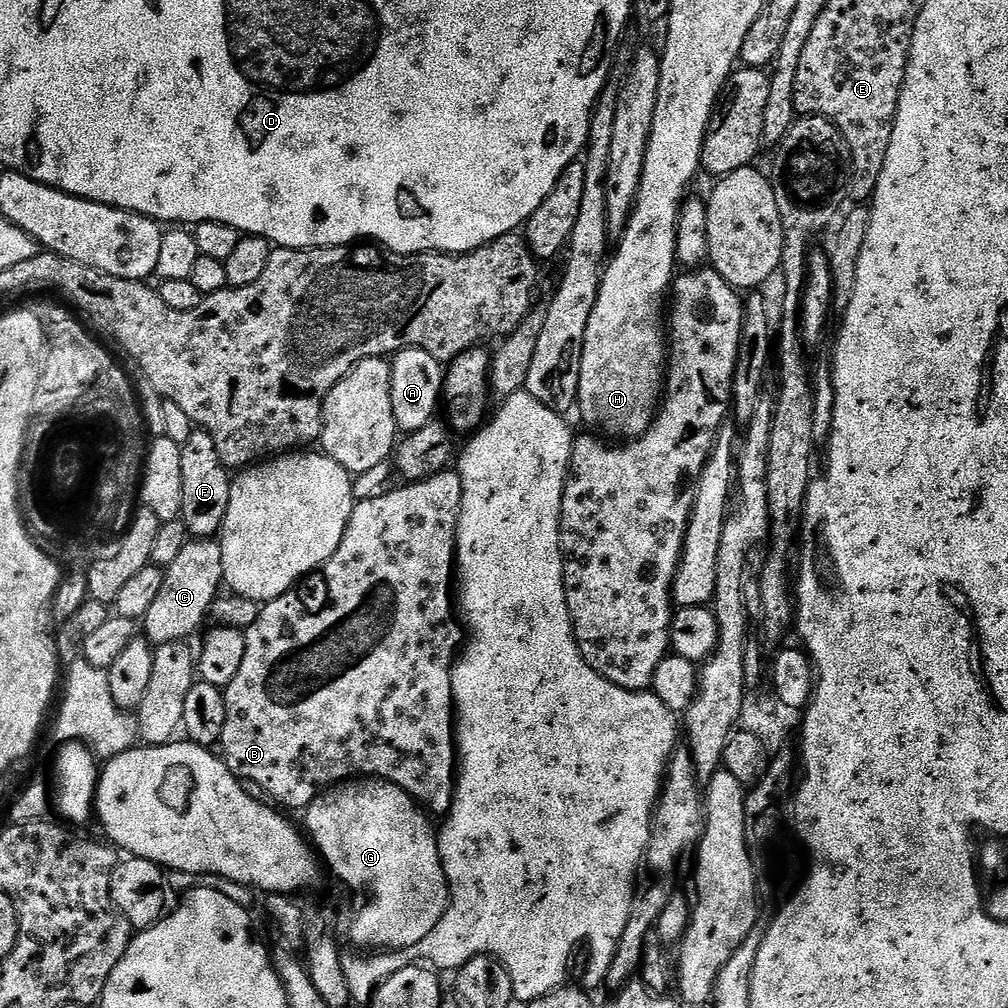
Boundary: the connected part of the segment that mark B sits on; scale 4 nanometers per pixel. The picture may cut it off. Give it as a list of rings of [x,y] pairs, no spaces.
[[[445,470],[425,480],[408,482],[403,486],[405,488],[393,487],[374,498],[356,500],[353,503],[350,522],[342,534],[342,542],[338,542],[338,550],[334,550],[332,557],[319,570],[309,572],[295,588],[267,601],[261,607],[258,622],[251,624],[244,632],[246,654],[242,658],[242,667],[234,677],[234,682],[230,682],[228,687],[223,689],[226,726],[222,726],[222,738],[218,748],[224,763],[236,775],[237,780],[247,782],[253,789],[261,788],[265,797],[273,796],[268,798],[277,805],[285,804],[280,805],[285,809],[303,810],[312,804],[321,792],[334,784],[353,778],[388,780],[406,789],[421,808],[433,817],[437,816],[436,818],[447,816],[452,808],[458,775],[452,669],[454,657],[462,644],[462,624],[454,611],[454,569],[456,527],[462,506],[462,478],[459,471]]]

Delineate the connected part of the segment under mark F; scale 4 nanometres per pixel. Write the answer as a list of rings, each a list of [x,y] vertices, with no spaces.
[[[193,430],[181,447],[182,454],[182,510],[181,517],[192,538],[212,538],[224,527],[226,506],[230,506],[233,477],[218,454],[214,438],[203,430]]]

